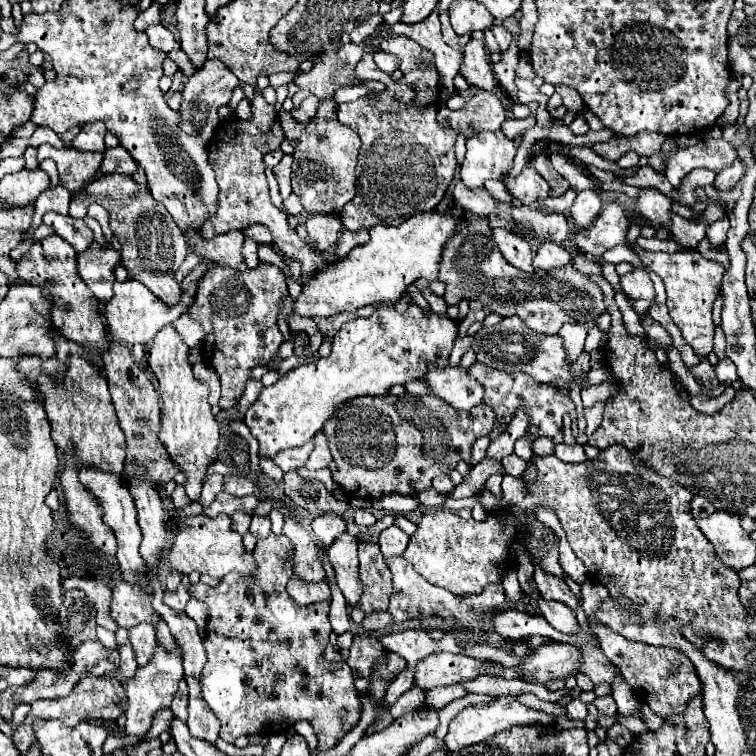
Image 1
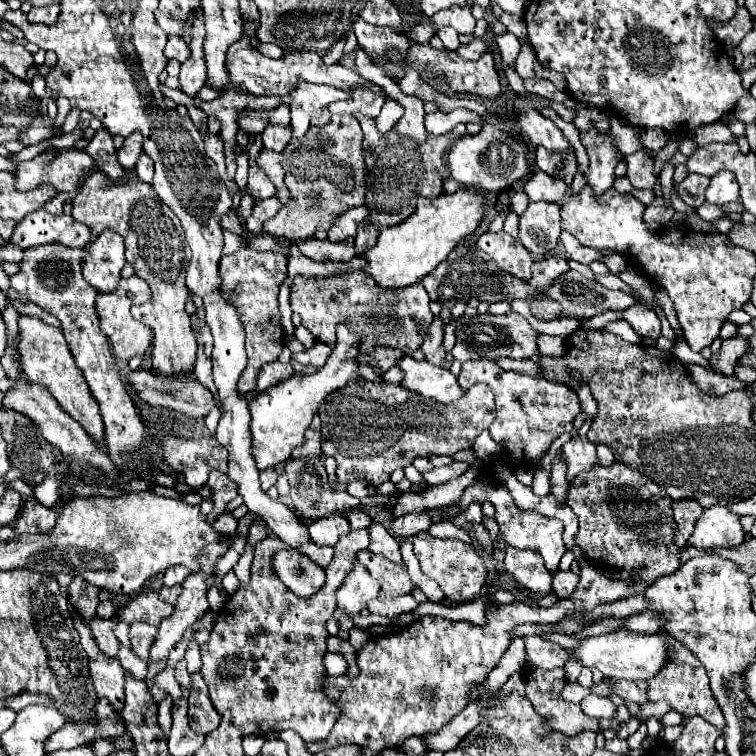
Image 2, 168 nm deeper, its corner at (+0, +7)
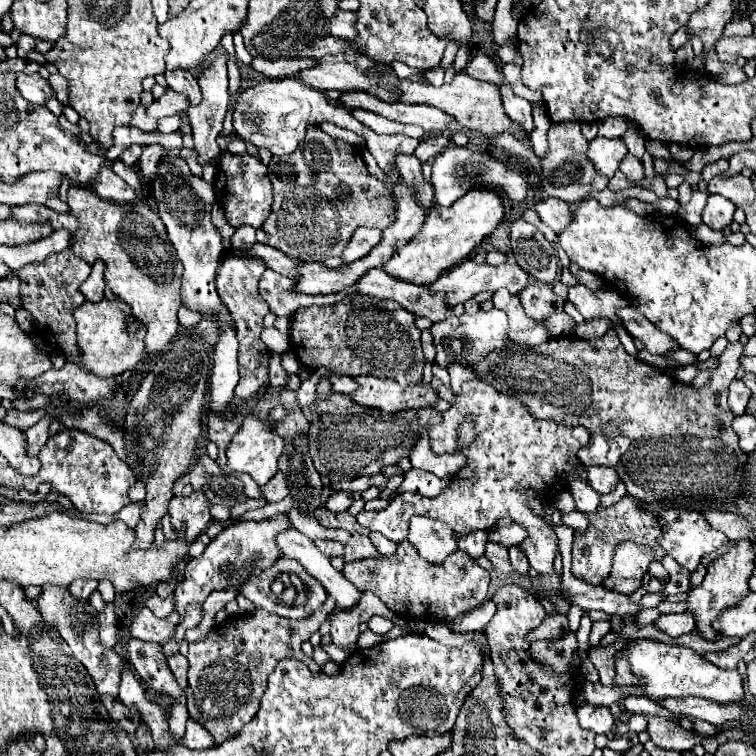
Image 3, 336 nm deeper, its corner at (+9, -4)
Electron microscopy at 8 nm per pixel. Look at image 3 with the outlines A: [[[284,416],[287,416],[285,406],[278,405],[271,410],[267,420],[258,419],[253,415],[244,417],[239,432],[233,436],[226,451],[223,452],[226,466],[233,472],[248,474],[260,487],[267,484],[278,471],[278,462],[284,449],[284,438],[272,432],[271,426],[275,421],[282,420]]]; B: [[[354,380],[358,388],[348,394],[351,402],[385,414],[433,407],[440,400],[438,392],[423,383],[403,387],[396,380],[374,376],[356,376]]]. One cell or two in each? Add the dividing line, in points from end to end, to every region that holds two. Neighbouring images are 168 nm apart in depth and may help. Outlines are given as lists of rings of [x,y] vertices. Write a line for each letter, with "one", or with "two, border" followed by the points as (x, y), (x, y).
A: one
B: one

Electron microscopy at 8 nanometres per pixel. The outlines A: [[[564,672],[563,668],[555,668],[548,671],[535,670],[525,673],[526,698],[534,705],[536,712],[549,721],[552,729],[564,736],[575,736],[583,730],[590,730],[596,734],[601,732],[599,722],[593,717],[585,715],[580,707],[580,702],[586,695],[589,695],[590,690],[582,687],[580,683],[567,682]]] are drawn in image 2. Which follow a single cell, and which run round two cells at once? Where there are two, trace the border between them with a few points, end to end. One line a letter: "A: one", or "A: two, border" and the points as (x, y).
A: two, border (566, 681), (561, 686), (558, 695), (566, 701), (579, 704)

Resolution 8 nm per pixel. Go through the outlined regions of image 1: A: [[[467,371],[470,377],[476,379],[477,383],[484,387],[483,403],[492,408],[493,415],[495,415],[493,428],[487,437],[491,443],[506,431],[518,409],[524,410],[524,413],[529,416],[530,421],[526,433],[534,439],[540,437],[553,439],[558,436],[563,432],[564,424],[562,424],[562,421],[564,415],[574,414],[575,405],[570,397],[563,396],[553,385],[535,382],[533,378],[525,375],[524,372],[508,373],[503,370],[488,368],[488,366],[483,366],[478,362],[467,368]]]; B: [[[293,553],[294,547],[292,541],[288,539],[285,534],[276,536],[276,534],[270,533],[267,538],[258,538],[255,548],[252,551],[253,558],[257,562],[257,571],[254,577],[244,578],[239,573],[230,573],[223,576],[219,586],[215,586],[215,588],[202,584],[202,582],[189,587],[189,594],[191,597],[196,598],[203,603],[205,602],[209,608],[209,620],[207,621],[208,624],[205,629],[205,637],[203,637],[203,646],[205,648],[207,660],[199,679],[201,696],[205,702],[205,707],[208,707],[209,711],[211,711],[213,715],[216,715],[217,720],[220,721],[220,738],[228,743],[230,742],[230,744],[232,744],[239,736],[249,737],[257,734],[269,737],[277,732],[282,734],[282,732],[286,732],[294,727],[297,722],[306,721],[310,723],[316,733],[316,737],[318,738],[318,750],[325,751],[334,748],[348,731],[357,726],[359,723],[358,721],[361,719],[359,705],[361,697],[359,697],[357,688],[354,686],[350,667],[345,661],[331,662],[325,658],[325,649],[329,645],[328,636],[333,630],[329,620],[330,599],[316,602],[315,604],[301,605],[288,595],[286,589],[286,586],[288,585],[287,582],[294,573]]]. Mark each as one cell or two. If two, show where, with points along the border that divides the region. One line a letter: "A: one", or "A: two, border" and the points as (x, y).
A: one
B: one

